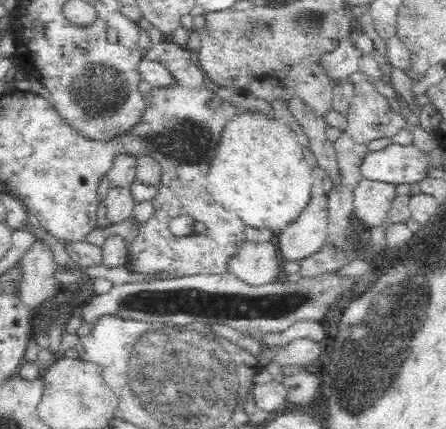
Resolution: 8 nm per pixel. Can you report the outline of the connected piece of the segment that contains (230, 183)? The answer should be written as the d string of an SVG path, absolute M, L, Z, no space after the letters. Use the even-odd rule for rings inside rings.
M238 109L222 127L221 137L217 147L215 148L215 155L210 162L210 171L206 182L206 191L211 194L213 201L220 203L227 211L237 213L237 215L245 221L244 225L250 225L257 229L267 228L274 233L279 233L280 230L287 227L304 209L309 203L312 197L312 169L305 159L305 147L299 143L299 139L295 131L291 129L291 125L275 119L272 111L262 112L259 110L244 110Z

